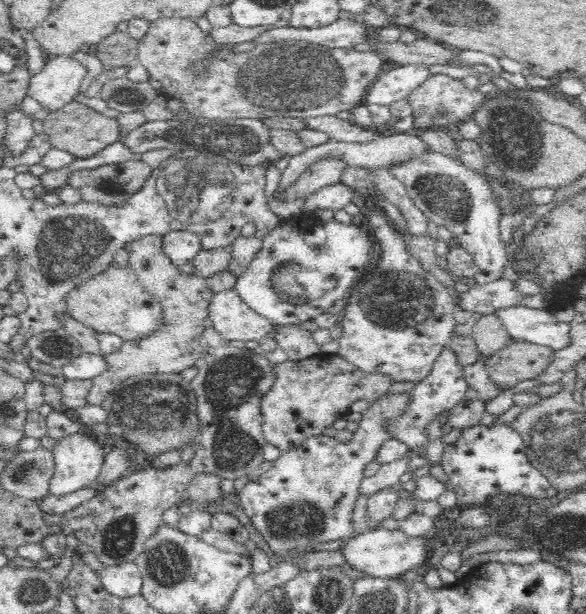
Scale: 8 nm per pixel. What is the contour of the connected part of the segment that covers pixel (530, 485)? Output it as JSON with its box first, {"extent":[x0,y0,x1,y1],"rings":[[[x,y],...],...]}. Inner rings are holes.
{"extent":[442,423,555,505],"rings":[[[512,423],[483,425],[463,429],[463,434],[452,444],[445,444],[442,454],[443,469],[447,474],[452,490],[457,496],[457,504],[478,505],[485,500],[523,494],[539,499],[539,502],[553,501],[555,488],[537,468],[533,468],[527,454],[526,444],[521,433]]]}

